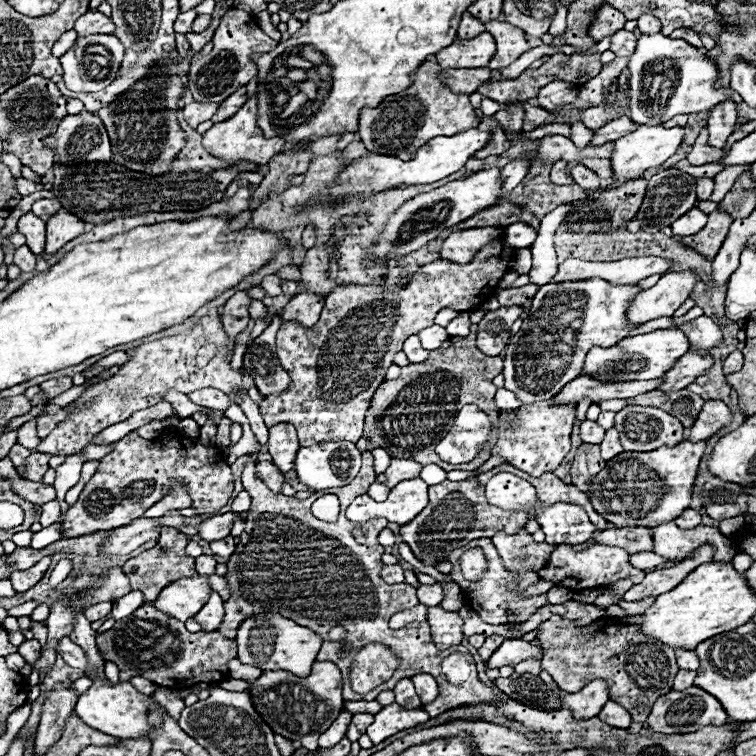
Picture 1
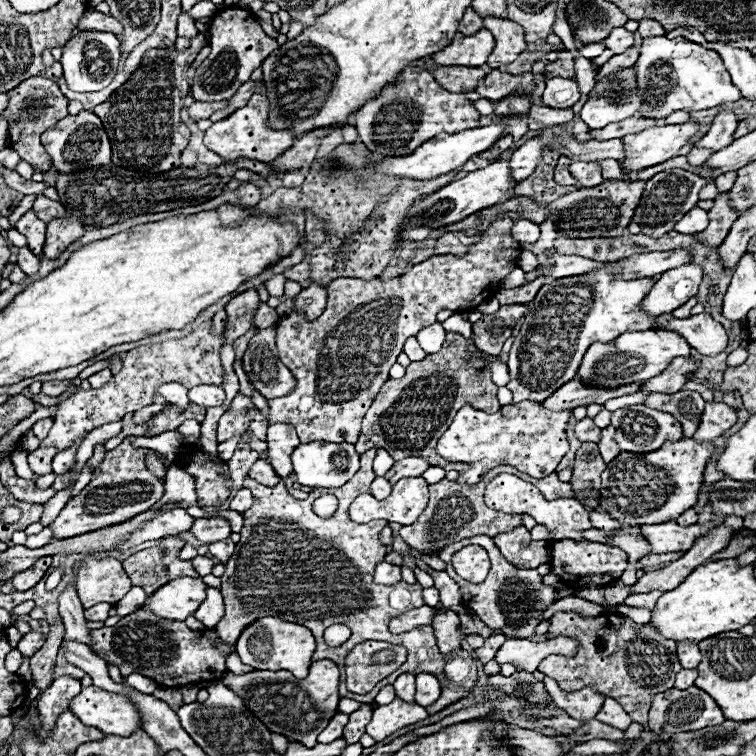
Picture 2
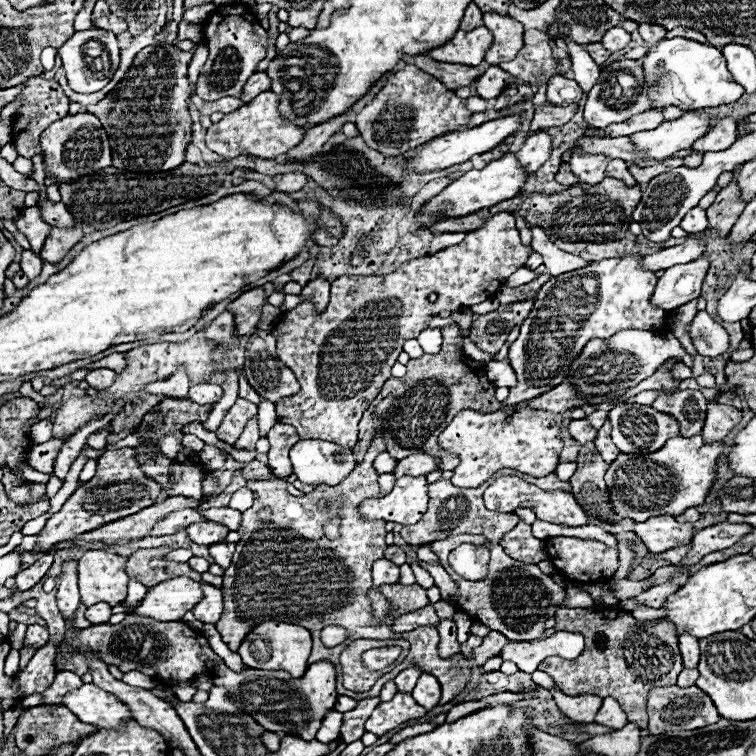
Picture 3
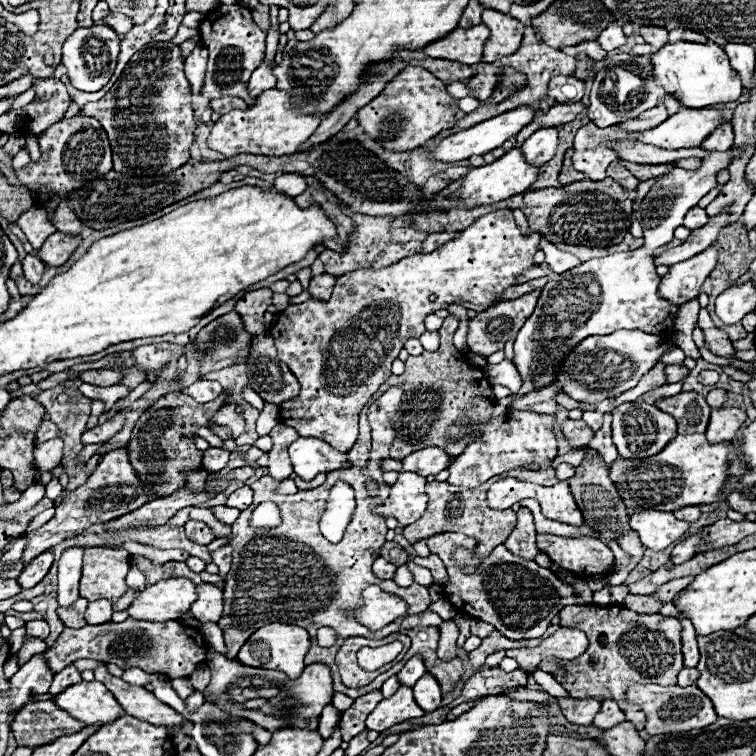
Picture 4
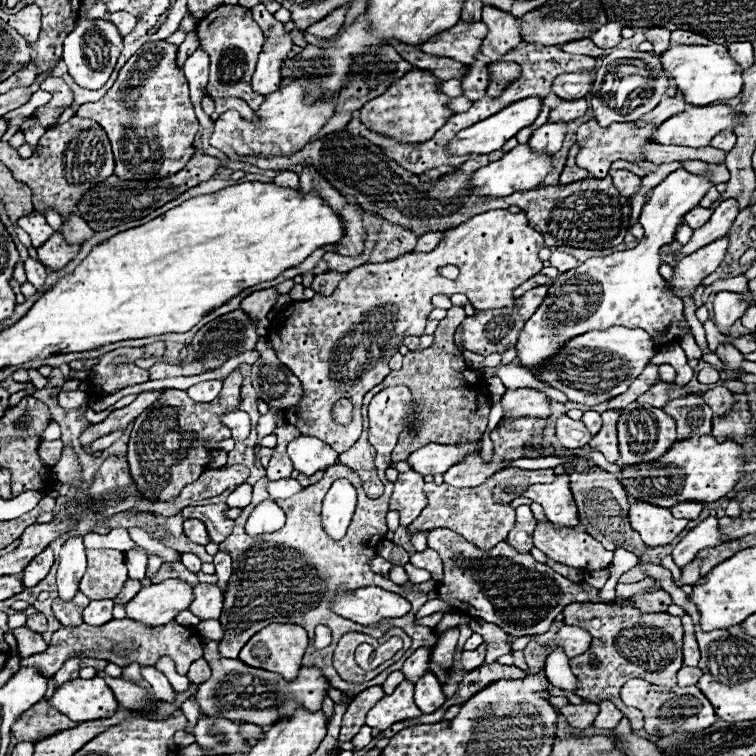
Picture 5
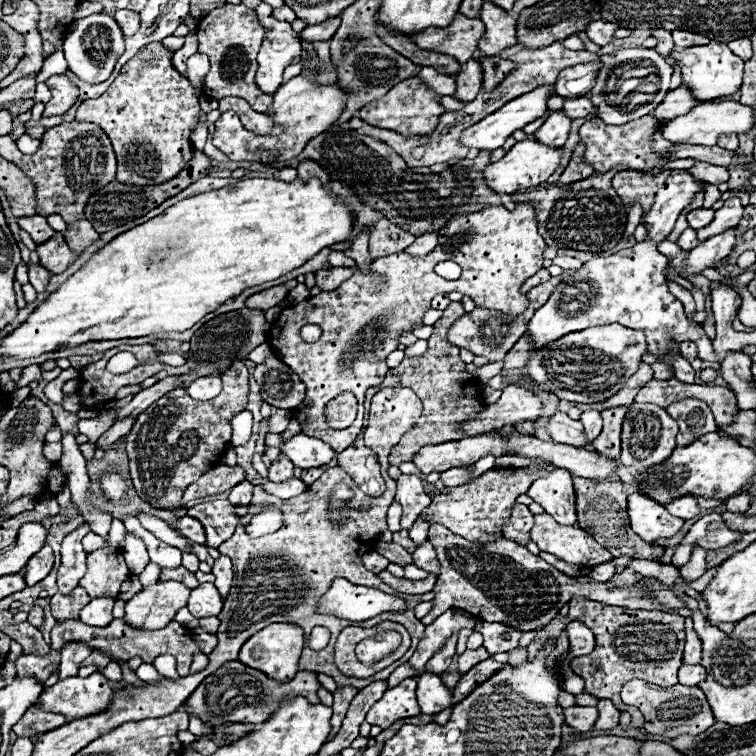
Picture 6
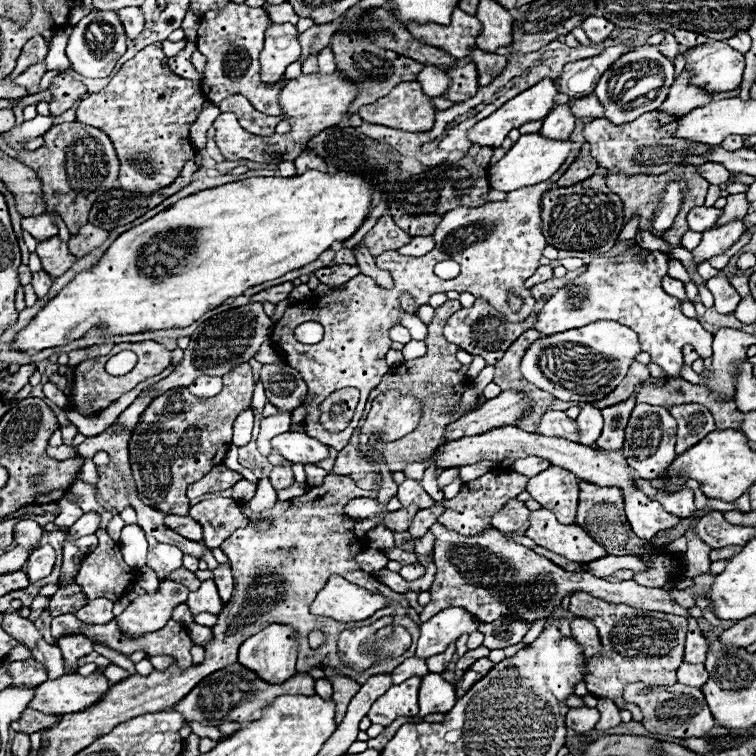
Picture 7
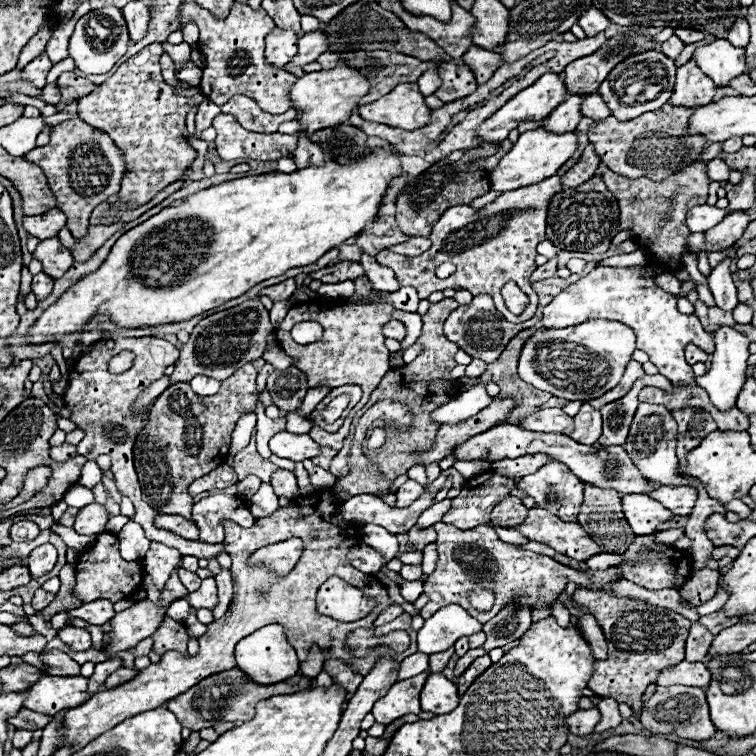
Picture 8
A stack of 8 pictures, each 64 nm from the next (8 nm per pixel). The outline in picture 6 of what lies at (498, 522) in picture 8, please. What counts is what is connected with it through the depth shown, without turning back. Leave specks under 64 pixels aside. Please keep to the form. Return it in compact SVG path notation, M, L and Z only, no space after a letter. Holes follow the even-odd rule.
M516 504L512 508L510 524L504 526L504 538L518 542L520 546L526 546L530 542L530 530L534 524L534 514L524 504Z

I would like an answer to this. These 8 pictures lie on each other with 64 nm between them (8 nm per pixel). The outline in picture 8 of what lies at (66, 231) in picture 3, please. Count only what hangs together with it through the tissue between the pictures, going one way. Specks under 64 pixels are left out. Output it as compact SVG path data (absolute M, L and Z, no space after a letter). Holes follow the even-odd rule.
M58 238L42 240L34 252L34 258L38 258L44 266L44 274L52 276L54 280L64 276L68 268L74 264L74 258L66 246L60 244Z

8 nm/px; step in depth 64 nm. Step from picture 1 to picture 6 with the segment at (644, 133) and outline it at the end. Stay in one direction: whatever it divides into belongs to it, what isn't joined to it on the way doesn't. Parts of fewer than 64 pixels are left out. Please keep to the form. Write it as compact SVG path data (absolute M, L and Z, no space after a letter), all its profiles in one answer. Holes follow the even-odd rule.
M704 102L692 108L688 114L672 118L664 124L662 136L674 144L700 144L700 146L714 146L720 134L740 134L748 132L754 124L754 112L748 106L738 102Z

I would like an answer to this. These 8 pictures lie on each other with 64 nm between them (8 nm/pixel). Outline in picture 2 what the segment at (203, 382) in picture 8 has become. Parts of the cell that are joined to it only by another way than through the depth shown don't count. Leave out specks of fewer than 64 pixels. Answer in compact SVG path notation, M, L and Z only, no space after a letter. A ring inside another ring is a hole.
M200 386L200 388L192 388L188 392L190 402L204 406L204 408L212 408L212 406L222 406L224 404L224 390L216 388L216 386Z

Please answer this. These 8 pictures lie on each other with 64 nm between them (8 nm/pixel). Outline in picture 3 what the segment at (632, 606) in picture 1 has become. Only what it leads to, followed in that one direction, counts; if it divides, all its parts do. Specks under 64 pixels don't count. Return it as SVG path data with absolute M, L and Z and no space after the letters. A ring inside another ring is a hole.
M660 584L660 586L654 586L654 588L650 588L650 590L646 590L646 592L638 594L638 596L634 596L634 602L644 604L644 606L650 606L650 608L660 608L660 606L662 606L662 602L666 600L668 592L674 592L676 588L680 588L680 586Z

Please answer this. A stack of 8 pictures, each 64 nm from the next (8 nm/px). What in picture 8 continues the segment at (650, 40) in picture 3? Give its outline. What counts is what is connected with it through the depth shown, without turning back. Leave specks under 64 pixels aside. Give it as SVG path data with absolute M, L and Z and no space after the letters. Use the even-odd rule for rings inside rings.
M672 36L672 38L666 40L666 42L662 42L662 52L664 52L668 58L672 58L672 60L676 60L676 58L680 56L682 48L684 48L684 44L682 44L676 36Z

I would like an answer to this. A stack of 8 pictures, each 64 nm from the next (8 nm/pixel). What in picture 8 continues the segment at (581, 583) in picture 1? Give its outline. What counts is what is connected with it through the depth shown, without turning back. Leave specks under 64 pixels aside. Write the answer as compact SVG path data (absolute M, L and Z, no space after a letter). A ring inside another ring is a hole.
M532 508L528 512L526 522L514 530L522 532L534 542L542 542L554 548L556 552L580 562L602 552L600 546L584 532L584 528L580 528L580 524L562 522L558 516L550 514L544 508Z

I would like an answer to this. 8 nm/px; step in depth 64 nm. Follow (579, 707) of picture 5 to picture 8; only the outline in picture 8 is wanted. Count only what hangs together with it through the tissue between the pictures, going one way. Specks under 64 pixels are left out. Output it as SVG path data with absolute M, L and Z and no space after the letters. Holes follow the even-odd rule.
M596 708L576 710L574 714L568 716L568 728L572 734L586 736L586 734L594 732L594 726L598 724L598 720L600 720L600 712Z

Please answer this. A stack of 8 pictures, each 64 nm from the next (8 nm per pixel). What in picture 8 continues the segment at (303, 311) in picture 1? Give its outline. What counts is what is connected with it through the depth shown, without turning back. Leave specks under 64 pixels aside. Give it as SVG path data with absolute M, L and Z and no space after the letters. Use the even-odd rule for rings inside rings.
M340 262L336 266L326 266L326 268L320 268L318 272L310 274L310 278L320 280L324 284L338 284L338 282L354 280L354 278L360 278L360 276L364 276L364 270L356 262Z

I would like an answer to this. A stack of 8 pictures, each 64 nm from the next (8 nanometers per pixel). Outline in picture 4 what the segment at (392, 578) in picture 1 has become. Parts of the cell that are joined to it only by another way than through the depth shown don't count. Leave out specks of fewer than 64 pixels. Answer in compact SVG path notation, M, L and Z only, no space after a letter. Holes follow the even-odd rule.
M378 558L378 560L374 562L374 566L372 566L372 572L374 572L380 580L392 580L394 574L396 574L396 566L390 564L390 562L386 562L384 558Z

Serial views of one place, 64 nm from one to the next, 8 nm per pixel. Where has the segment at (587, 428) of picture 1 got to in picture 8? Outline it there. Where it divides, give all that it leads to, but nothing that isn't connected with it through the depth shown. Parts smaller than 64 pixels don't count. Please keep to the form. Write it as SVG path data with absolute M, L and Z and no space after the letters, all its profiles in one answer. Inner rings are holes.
M542 408L540 412L528 416L524 420L524 428L532 432L544 432L544 434L564 434L570 436L574 432L572 418L564 414L560 408Z

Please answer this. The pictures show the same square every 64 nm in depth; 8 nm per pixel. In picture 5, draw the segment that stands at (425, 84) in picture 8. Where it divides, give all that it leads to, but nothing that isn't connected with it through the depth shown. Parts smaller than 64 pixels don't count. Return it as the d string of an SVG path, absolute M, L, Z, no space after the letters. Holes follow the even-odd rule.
M446 80L446 82L442 82L442 92L450 98L458 98L458 96L464 94L462 92L462 82L460 80Z

